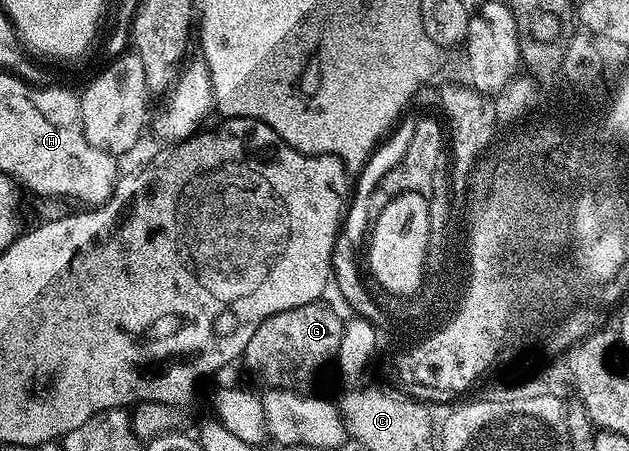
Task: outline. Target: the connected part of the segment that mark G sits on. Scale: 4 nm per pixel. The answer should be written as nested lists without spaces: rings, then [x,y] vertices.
[[[324,301],[308,302],[302,306],[296,306],[283,312],[275,312],[275,316],[267,316],[255,328],[251,340],[247,340],[247,348],[243,355],[243,363],[264,385],[270,390],[304,391],[305,385],[337,357],[337,349],[341,343],[341,337],[345,331],[345,322],[329,306],[324,306]]]

